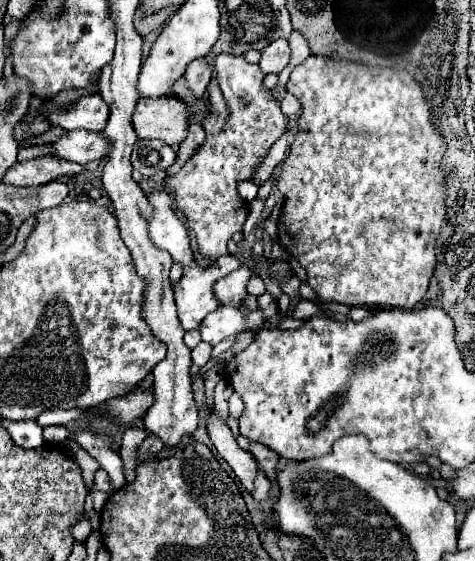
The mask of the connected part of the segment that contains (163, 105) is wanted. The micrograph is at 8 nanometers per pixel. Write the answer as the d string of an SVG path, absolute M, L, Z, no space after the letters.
M176 96L138 98L132 126L138 138L160 138L166 144L180 144L186 138L188 106Z

